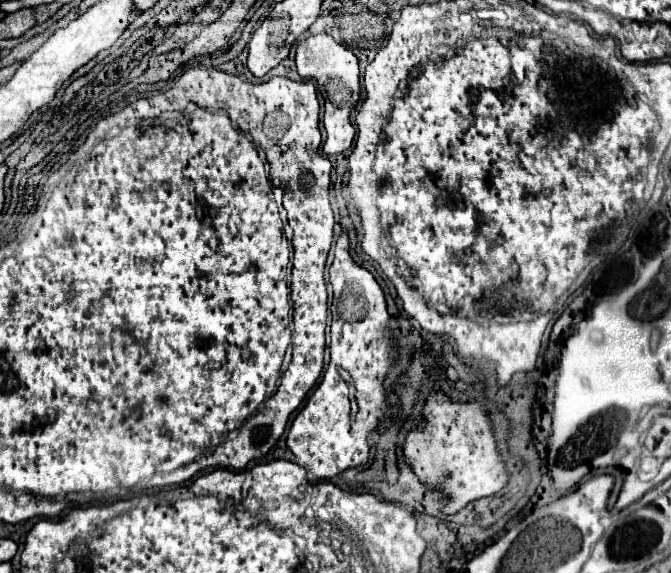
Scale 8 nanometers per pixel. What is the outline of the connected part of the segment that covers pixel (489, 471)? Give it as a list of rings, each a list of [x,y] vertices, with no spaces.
[[[432,395],[426,401],[424,417],[426,423],[406,437],[404,455],[420,481],[450,495],[450,503],[444,509],[446,513],[456,513],[470,501],[494,495],[506,485],[508,475],[498,457],[494,435],[482,405],[450,403],[442,395]]]

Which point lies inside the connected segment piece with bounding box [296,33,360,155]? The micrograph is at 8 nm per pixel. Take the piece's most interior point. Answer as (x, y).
(331, 65)

